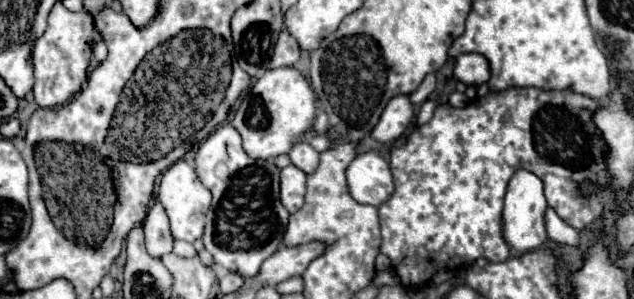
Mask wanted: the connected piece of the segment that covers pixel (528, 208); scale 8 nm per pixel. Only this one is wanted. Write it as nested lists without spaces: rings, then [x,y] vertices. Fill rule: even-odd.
[[[524,169],[516,171],[508,183],[508,191],[504,197],[504,211],[502,211],[502,237],[504,237],[504,241],[520,253],[538,249],[548,239],[546,227],[544,227],[546,209],[548,209],[548,205],[544,199],[542,181],[534,173],[528,173]]]

